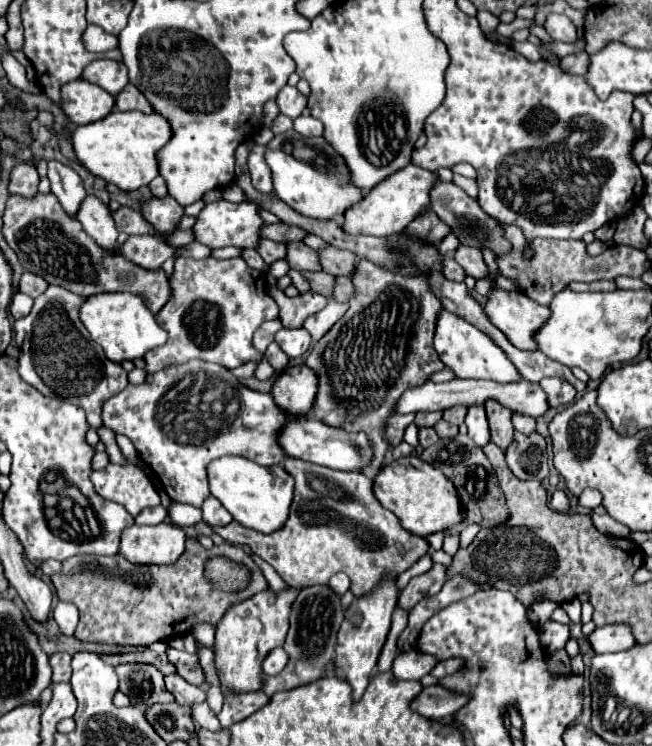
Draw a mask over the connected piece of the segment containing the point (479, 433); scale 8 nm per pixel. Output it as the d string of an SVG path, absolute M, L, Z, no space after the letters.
M468 407L466 427L468 427L470 439L472 439L478 447L484 447L484 445L490 443L490 429L488 429L488 421L486 421L484 407Z

